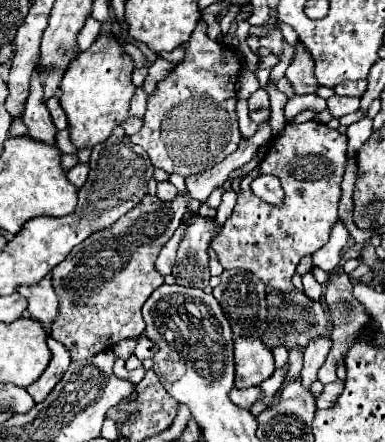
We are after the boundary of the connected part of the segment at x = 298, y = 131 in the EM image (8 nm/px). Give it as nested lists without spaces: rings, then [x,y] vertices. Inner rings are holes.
[[[309,120],[303,124],[287,124],[283,134],[271,142],[271,148],[259,166],[241,178],[241,192],[231,218],[223,224],[211,248],[217,252],[225,270],[239,268],[259,276],[269,288],[289,292],[291,276],[299,260],[317,252],[337,220],[341,198],[341,180],[347,164],[347,136],[327,128],[327,124]],[[259,174],[273,174],[285,190],[285,206],[271,208],[267,202],[251,194],[249,184]]]

